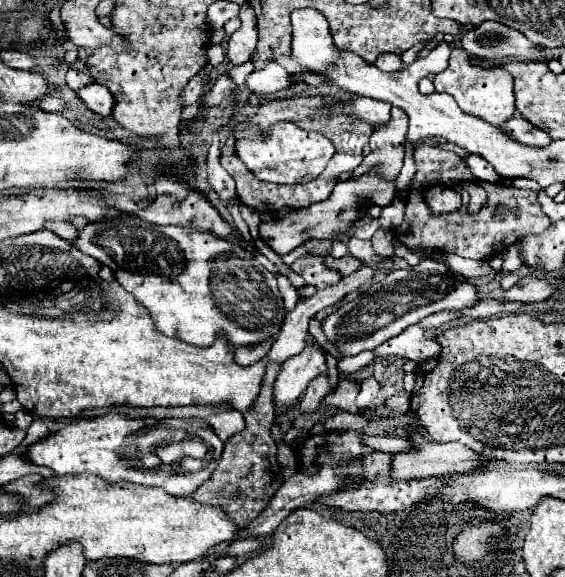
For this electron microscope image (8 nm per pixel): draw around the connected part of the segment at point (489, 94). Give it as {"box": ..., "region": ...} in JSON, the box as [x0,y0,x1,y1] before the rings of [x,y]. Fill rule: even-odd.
{"box":[434,56,516,126],"region":[[[450,56],[448,68],[434,76],[434,88],[436,92],[450,94],[458,102],[460,110],[464,110],[466,114],[484,118],[486,122],[492,122],[492,126],[504,124],[508,118],[512,118],[516,110],[512,76],[500,66],[492,66],[492,68],[476,66],[472,64],[470,56]]]}

